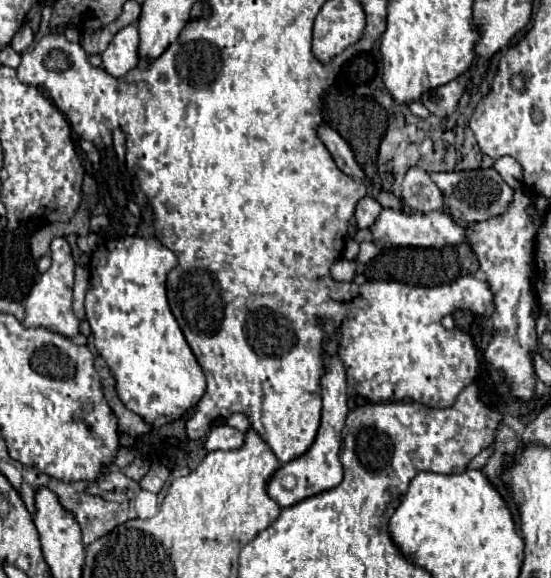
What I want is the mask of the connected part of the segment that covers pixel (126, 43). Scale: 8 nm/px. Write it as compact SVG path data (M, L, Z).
M128 25L120 29L102 53L102 67L112 77L124 77L138 65L138 27Z

